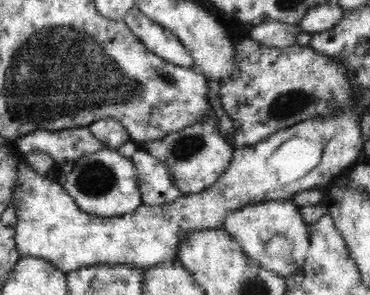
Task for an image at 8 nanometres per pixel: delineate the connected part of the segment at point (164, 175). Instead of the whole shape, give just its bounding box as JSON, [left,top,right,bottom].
[131,148,177,204]

